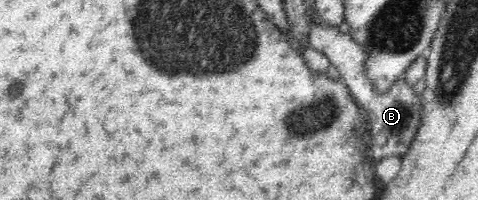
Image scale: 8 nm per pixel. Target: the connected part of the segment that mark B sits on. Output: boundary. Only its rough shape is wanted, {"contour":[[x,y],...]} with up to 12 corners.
{"contour":[[310,21],[309,46],[339,71],[370,122],[371,161],[407,152],[420,96],[403,77],[379,93],[365,51]]}

